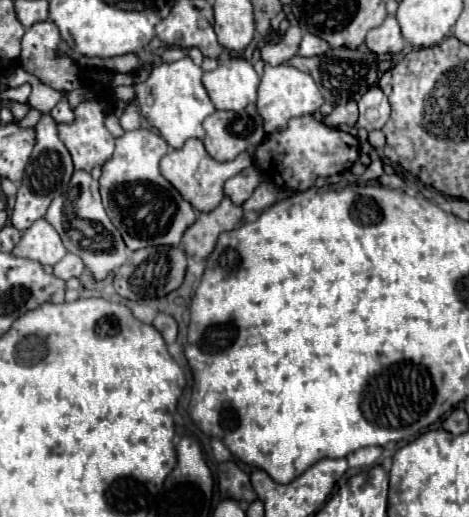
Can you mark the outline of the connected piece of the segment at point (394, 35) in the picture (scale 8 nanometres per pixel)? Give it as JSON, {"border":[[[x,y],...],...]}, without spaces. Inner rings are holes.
{"border":[[[387,16],[379,28],[373,28],[365,40],[367,48],[375,54],[397,54],[403,50],[405,40],[395,16]]]}

